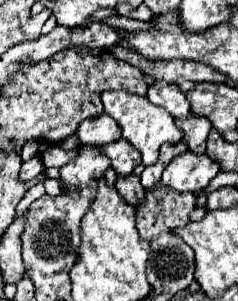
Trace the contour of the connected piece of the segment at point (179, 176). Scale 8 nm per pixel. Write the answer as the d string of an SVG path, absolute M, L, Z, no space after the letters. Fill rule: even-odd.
M185 151L177 155L163 171L163 183L175 191L201 191L219 173L219 163L209 155Z

